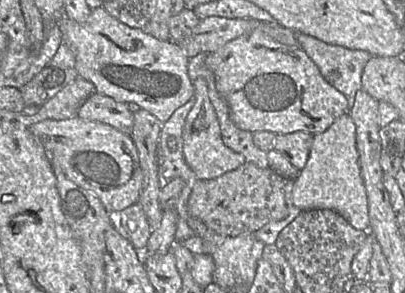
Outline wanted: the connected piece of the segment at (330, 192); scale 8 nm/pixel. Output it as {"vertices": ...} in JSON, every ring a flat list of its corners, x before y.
{"vertices":[[348,113,322,133,315,134,305,166,293,180,292,205,301,210,332,209,351,226,369,231,368,200,360,172,356,126]]}

